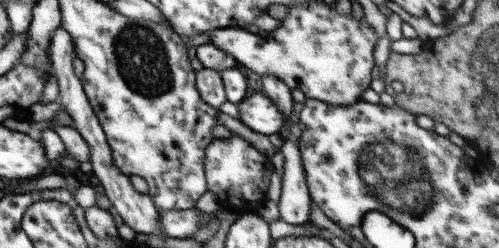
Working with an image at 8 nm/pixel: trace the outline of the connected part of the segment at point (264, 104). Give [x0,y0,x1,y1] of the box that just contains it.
[238,93,285,137]

